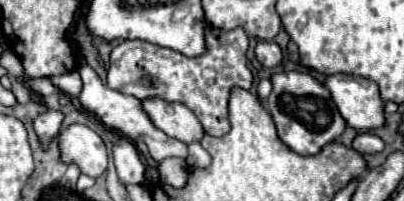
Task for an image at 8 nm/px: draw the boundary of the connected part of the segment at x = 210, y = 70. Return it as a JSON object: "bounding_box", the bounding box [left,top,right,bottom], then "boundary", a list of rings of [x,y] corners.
{"bounding_box":[108,26,252,136],"boundary":[[[210,26],[206,30],[206,48],[208,48],[206,54],[196,58],[186,58],[180,52],[150,42],[124,40],[110,54],[108,86],[122,94],[136,96],[138,100],[160,98],[170,104],[180,102],[196,114],[206,134],[224,136],[230,130],[230,122],[228,122],[230,90],[234,86],[250,90],[252,86],[252,72],[246,60],[248,36],[244,34],[242,28],[224,32],[220,28]]]}

